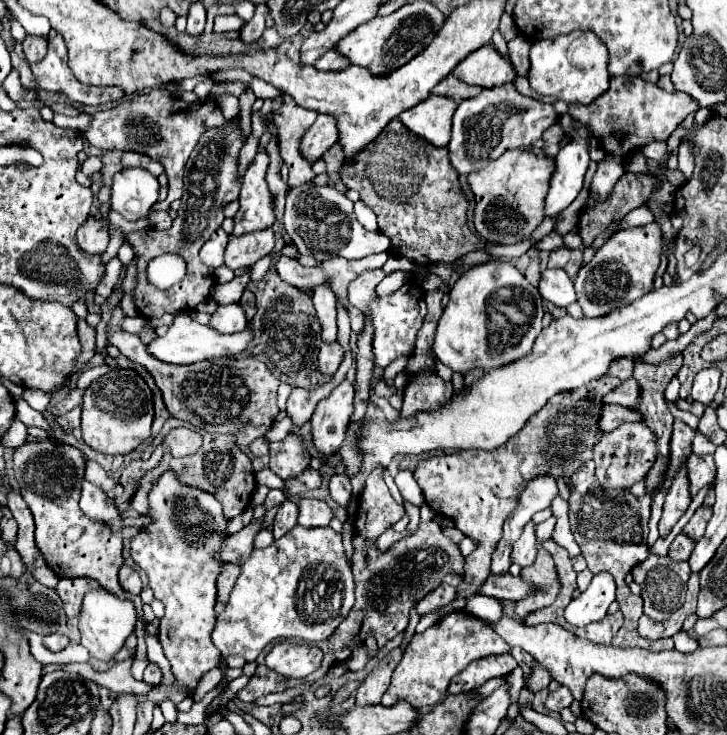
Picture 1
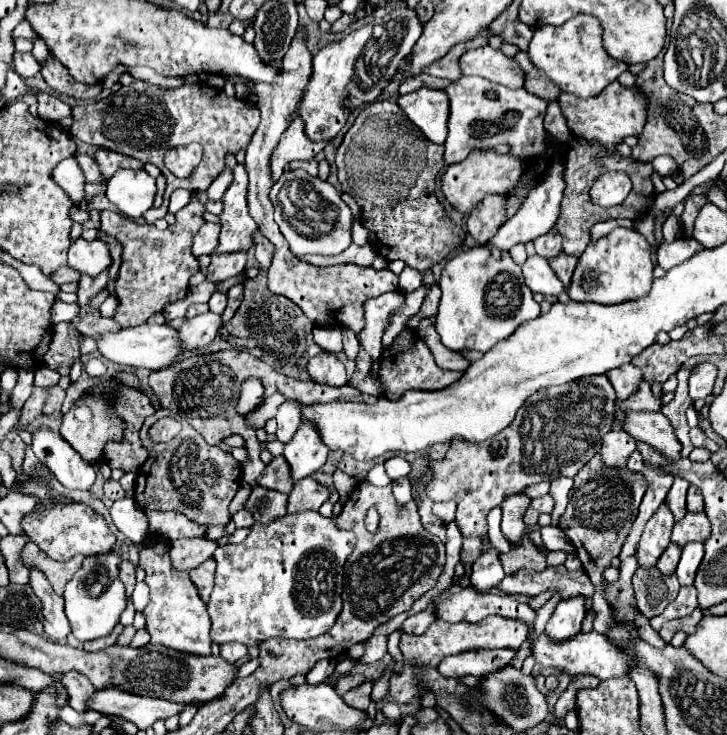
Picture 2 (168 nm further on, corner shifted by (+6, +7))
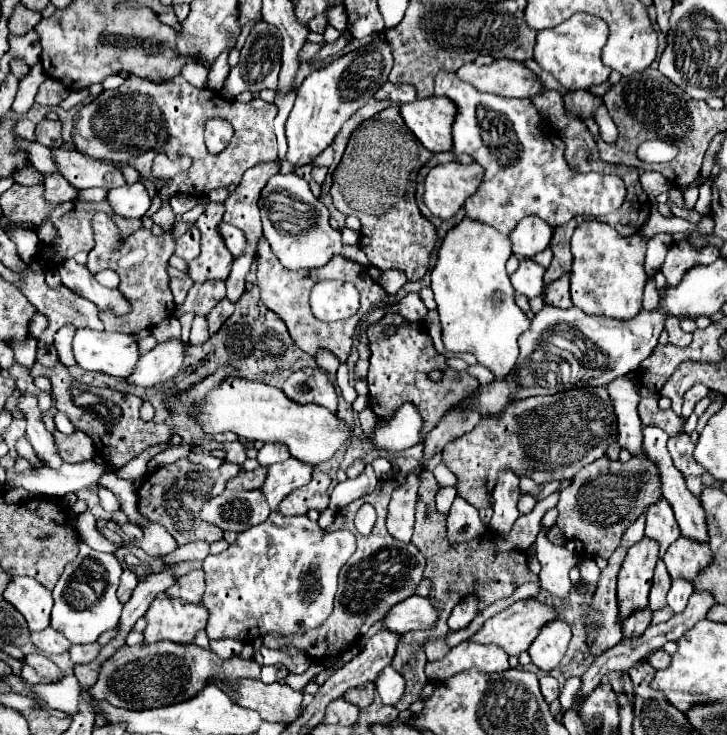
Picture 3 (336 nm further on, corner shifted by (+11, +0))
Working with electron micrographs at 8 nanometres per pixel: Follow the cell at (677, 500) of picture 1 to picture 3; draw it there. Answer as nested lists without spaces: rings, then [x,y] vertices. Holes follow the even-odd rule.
[[[644,537],[628,549],[628,555],[618,573],[618,597],[622,617],[628,617],[636,609],[648,607],[652,573],[658,559],[660,545],[650,537]]]

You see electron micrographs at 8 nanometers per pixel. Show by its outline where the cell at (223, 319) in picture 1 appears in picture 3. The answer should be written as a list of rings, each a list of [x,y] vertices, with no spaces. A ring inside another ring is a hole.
[[[180,337],[158,343],[152,351],[140,357],[136,371],[128,377],[128,381],[138,387],[152,387],[152,385],[160,385],[172,379],[182,367],[188,345],[190,343],[182,341]]]

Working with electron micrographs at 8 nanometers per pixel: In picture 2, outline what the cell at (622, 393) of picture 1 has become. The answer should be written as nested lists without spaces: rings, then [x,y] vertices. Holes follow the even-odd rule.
[[[643,380],[641,382],[641,388],[625,402],[619,402],[619,408],[625,408],[625,410],[635,410],[635,412],[645,412],[645,410],[651,410],[651,412],[659,412],[661,410],[661,400],[653,396],[651,392],[651,386]]]

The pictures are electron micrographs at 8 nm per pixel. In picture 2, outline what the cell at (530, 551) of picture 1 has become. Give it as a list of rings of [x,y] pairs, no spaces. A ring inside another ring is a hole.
[[[523,492],[509,494],[503,500],[503,504],[501,504],[501,510],[503,510],[501,532],[509,542],[517,542],[523,536],[523,532],[527,530],[527,526],[523,524],[523,514],[529,508],[529,504],[531,504],[531,498],[525,496]]]

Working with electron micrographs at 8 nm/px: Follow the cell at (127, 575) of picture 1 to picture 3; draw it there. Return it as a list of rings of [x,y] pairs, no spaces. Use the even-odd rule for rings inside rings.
[[[124,569],[122,577],[120,577],[120,587],[118,587],[118,599],[120,603],[126,603],[132,595],[132,591],[138,585],[138,575],[132,569]]]

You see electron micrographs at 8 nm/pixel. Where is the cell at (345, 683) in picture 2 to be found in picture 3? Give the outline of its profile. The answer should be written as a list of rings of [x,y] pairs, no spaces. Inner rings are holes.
[[[364,683],[360,687],[352,687],[350,691],[346,691],[342,695],[346,701],[350,703],[356,703],[358,707],[368,707],[372,701],[374,701],[374,683]]]

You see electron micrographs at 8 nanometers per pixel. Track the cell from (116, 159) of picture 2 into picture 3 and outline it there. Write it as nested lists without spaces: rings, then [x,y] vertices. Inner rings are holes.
[[[54,149],[52,155],[58,163],[60,173],[76,189],[88,189],[88,187],[114,189],[126,183],[122,171],[112,163],[98,161],[80,151],[66,151],[66,149]]]

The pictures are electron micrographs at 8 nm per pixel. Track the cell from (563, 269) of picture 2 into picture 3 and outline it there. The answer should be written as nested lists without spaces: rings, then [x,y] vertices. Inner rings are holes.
[[[562,275],[560,279],[546,285],[544,301],[546,301],[546,305],[554,305],[554,307],[560,307],[560,309],[570,309],[572,307],[570,289],[568,289],[568,275]]]

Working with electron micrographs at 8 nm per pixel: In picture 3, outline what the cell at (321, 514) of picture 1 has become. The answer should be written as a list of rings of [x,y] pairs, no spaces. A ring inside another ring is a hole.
[[[314,471],[312,473],[312,481],[296,491],[292,491],[282,503],[282,515],[306,515],[306,511],[316,509],[316,511],[324,511],[328,507],[328,485],[330,485],[330,477],[322,471]]]

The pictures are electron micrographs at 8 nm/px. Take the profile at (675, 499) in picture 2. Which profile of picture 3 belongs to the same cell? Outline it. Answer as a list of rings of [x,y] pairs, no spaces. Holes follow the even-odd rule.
[[[660,497],[650,509],[646,517],[646,535],[660,541],[660,557],[670,543],[680,537],[680,529],[676,527],[676,519],[672,515],[672,507],[668,499]]]

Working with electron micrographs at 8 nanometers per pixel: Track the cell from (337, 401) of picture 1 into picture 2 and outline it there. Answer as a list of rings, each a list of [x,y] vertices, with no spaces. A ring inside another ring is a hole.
[[[311,422],[301,424],[293,440],[285,444],[285,450],[283,450],[283,458],[289,464],[293,484],[317,472],[325,464],[327,452],[329,448],[325,448],[325,444],[321,442],[317,428]]]

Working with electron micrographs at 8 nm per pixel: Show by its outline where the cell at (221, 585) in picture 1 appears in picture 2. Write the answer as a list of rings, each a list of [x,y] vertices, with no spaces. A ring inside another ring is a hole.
[[[209,558],[203,564],[199,564],[197,568],[193,568],[189,572],[199,596],[203,598],[203,602],[209,602],[211,590],[213,590],[213,576],[215,576],[215,560]]]

